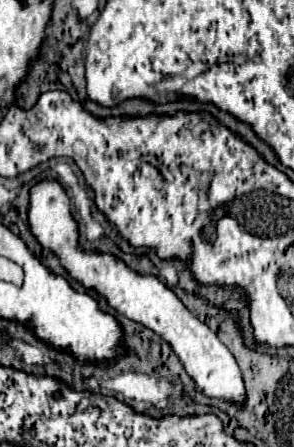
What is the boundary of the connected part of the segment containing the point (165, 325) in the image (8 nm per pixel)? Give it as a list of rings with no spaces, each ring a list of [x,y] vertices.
[[[41,181],[31,189],[29,225],[37,241],[61,259],[61,265],[69,271],[71,277],[81,281],[85,287],[105,295],[109,305],[115,307],[119,313],[149,327],[165,343],[169,343],[203,395],[207,395],[209,399],[225,399],[243,409],[245,385],[241,369],[231,351],[217,339],[217,335],[205,323],[193,317],[187,307],[177,299],[177,295],[167,289],[157,277],[137,275],[113,255],[81,251],[77,245],[77,223],[71,217],[69,197],[57,181]]]

